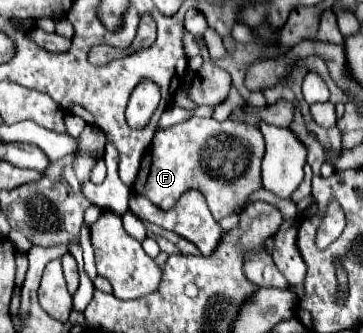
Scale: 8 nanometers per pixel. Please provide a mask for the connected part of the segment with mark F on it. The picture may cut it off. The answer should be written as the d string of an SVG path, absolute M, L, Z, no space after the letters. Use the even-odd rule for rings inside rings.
M190 118L186 122L174 124L174 126L154 134L150 148L144 152L134 190L136 190L136 194L146 196L156 206L168 208L168 206L176 204L176 198L184 190L196 188L206 196L206 202L208 202L208 208L210 208L214 220L220 222L222 218L234 214L236 208L242 206L254 192L262 190L262 176L260 176L262 156L264 156L264 138L256 126L248 126L248 124L240 124L240 122L232 122L232 120L218 122L214 118ZM226 170L244 170L244 174L226 178Z

